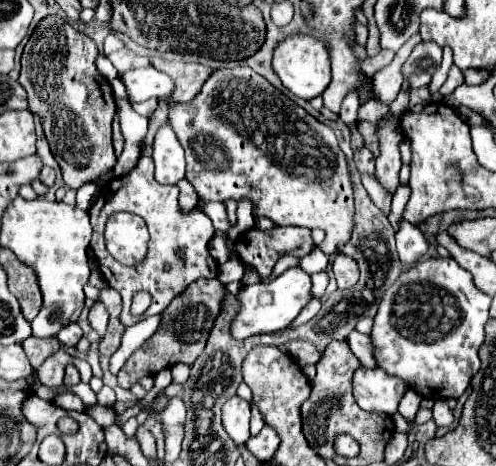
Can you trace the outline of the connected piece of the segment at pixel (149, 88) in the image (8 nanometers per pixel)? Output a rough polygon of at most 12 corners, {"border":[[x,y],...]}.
{"border":[[153,67],[119,75],[131,103],[161,99],[173,81]]}

